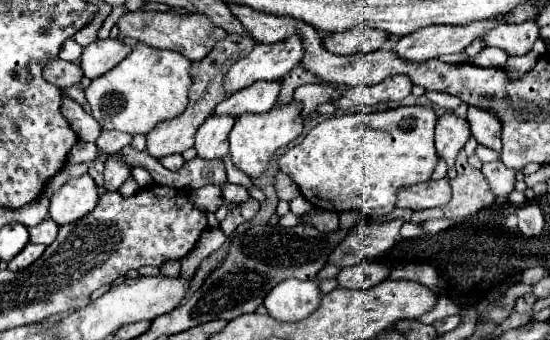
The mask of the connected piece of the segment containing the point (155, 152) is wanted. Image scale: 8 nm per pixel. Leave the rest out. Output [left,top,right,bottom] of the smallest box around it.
[148,34,258,158]

